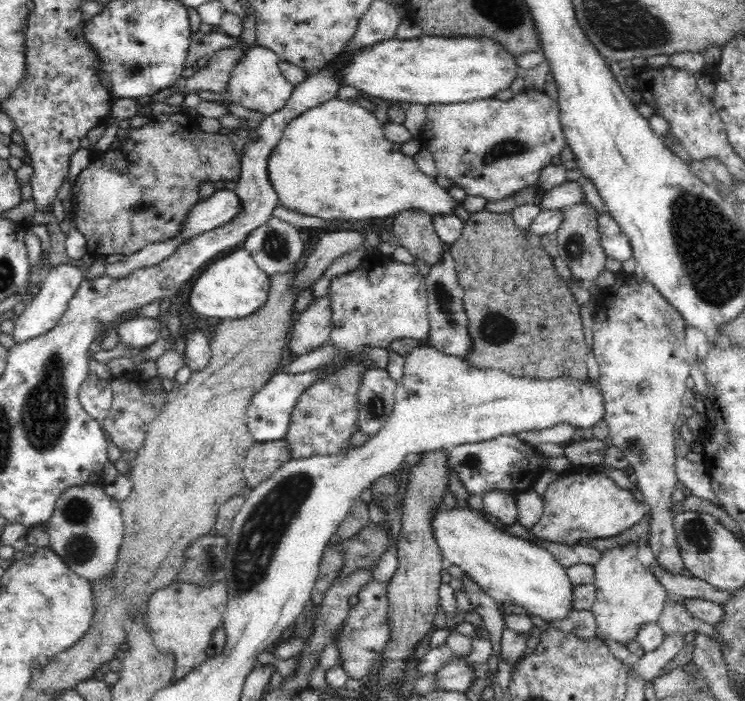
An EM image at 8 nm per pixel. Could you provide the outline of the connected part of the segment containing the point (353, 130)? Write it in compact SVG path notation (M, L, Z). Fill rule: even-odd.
M332 98L294 118L286 126L280 142L268 158L268 180L278 196L280 206L304 216L320 218L326 224L382 220L388 216L400 216L400 212L406 210L420 210L434 220L436 216L448 216L454 204L454 198L448 194L448 190L436 184L436 178L426 176L418 170L414 158L402 154L402 150L392 150L392 142L384 138L376 114L364 110L354 100L342 102L338 98Z

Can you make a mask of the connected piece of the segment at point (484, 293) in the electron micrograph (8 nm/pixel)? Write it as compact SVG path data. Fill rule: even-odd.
M470 212L464 222L462 236L450 244L450 254L464 288L464 312L468 316L468 332L472 338L470 354L462 358L466 364L480 370L504 370L516 378L554 380L568 376L580 382L588 380L586 356L590 350L584 342L582 304L576 302L566 280L558 274L552 256L544 252L542 238L538 234L530 228L518 228L512 212Z

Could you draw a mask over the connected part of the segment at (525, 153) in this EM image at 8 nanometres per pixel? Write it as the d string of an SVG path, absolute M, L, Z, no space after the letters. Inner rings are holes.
M526 90L502 102L496 98L490 100L470 100L464 104L430 104L426 106L426 124L424 124L424 146L432 152L440 176L446 176L454 188L462 188L466 196L478 196L488 202L500 202L520 194L524 188L540 186L540 176L546 166L552 166L552 160L568 148L564 128L560 124L560 108L546 92Z

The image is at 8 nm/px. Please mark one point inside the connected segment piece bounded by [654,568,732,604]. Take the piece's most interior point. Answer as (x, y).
(678, 586)

